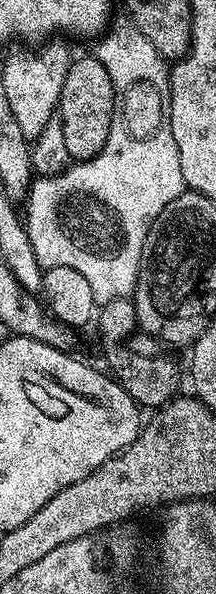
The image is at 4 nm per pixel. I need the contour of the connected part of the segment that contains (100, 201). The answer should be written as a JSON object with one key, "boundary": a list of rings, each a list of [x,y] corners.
{"boundary":[[[124,22],[120,28],[108,27],[98,39],[103,43],[103,57],[99,60],[109,70],[109,78],[113,82],[113,90],[115,91],[115,113],[109,130],[109,138],[101,151],[91,160],[80,160],[72,163],[71,167],[66,168],[59,176],[39,176],[32,179],[31,187],[25,197],[25,205],[27,204],[25,225],[28,238],[32,242],[41,268],[46,270],[53,266],[69,266],[73,270],[77,270],[77,274],[85,274],[89,286],[93,286],[96,301],[102,305],[113,298],[134,297],[135,285],[139,276],[139,263],[142,258],[142,246],[150,229],[150,224],[157,218],[157,214],[165,210],[169,202],[173,202],[183,193],[185,185],[181,174],[181,158],[177,154],[177,142],[173,142],[173,130],[171,129],[171,73],[168,61],[164,60],[161,54],[157,54],[153,42],[149,42],[149,38],[145,38],[145,34],[141,34],[141,30],[137,30],[135,25],[130,22]]]}

